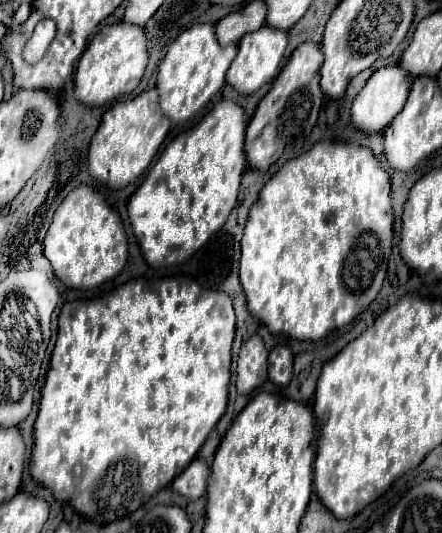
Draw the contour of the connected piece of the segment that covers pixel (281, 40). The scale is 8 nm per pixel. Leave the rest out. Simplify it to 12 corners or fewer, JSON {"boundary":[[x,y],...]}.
{"boundary":[[287,32],[245,34],[227,84],[243,96],[279,74]]}

